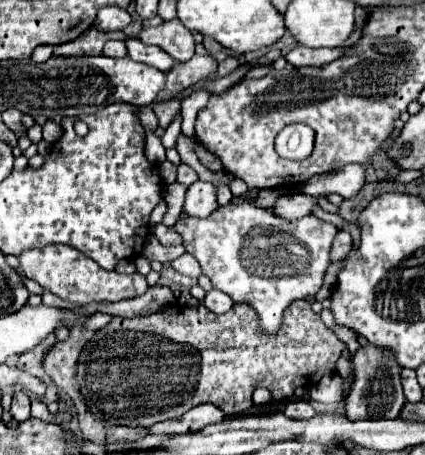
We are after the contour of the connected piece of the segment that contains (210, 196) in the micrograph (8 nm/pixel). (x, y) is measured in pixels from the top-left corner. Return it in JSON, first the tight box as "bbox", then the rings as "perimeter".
{"bbox":[184,181,218,217],"perimeter":[[[196,181],[188,187],[184,213],[190,217],[208,217],[212,211],[218,209],[216,203],[216,187],[206,181]]]}

